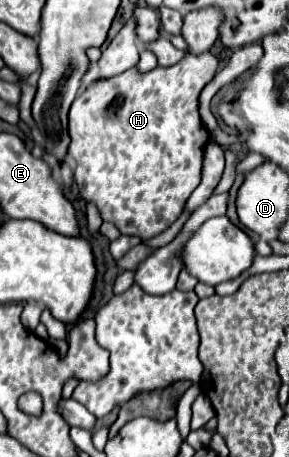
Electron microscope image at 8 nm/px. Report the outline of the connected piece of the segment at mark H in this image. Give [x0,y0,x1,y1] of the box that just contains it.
[69,54,219,240]

